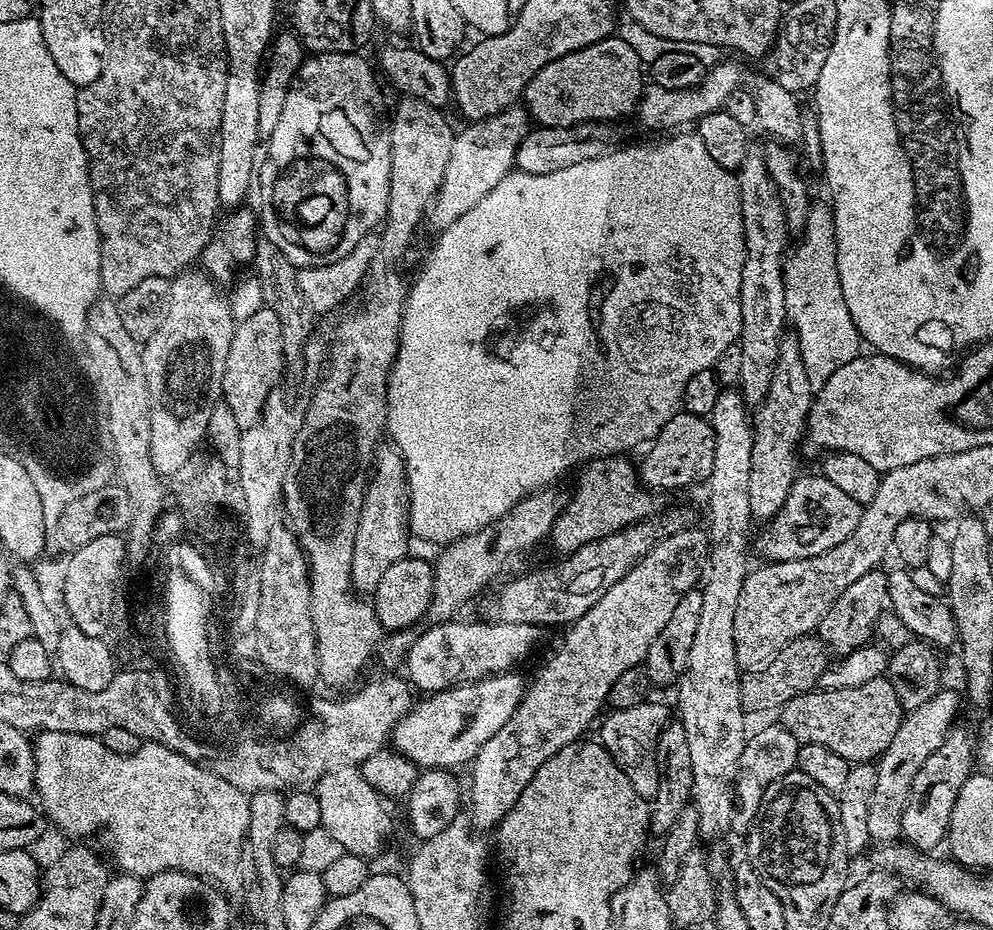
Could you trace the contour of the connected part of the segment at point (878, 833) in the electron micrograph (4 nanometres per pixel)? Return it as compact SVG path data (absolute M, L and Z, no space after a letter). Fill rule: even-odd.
M942 690L930 698L930 702L922 702L922 706L911 709L901 720L898 734L890 738L890 746L875 761L876 785L870 802L870 814L866 814L866 830L869 841L883 846L901 839L900 823L906 810L906 802L910 794L910 786L914 782L914 774L922 770L922 762L942 746L942 742L953 731L957 723L956 715L960 712L962 696L956 692Z

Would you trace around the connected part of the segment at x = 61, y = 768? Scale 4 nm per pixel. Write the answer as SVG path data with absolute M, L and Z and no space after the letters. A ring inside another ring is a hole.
M37 731L34 736L32 753L36 767L34 792L35 795L40 795L38 804L45 817L68 838L72 838L72 836L92 836L95 832L104 831L108 835L109 842L113 844L112 856L116 859L116 864L120 867L117 869L121 873L147 878L159 872L192 872L195 876L205 877L212 882L220 882L223 876L228 876L231 872L233 875L239 869L240 858L246 848L248 823L250 822L249 797L242 790L232 786L230 782L226 782L226 779L220 777L211 767L201 766L174 749L151 742L141 743L136 751L123 756L121 752L107 748L103 739L96 736L83 736L78 733Z

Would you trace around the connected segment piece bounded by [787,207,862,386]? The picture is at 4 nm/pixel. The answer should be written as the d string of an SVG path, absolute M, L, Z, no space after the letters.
M813 207L810 216L813 221L817 220L824 225L819 228L815 222L809 222L802 229L804 237L796 248L796 272L791 279L796 288L804 288L804 292L792 292L787 315L792 324L796 323L794 332L800 337L800 353L806 366L806 378L810 378L812 385L819 386L826 382L826 378L830 378L830 374L834 374L834 370L846 366L855 356L861 355L862 337L842 298L836 265L836 233L829 223L829 209Z

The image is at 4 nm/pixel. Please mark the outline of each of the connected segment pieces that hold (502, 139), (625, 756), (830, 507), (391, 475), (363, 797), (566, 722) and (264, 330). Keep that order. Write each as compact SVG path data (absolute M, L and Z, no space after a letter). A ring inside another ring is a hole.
M513 106L502 109L500 113L469 123L455 133L450 146L450 162L446 162L446 174L442 178L442 186L436 191L436 198L430 209L430 224L436 230L449 228L466 210L471 210L513 171L518 146L522 138L530 131L528 109L523 106Z
M645 702L629 708L618 708L609 711L599 721L599 743L614 758L616 765L624 771L626 778L630 778L630 786L634 786L636 793L646 802L651 802L654 794L658 794L658 782L660 781L660 766L656 743L662 734L662 730L670 723L668 708L664 704L652 704Z
M823 474L801 475L792 484L786 502L778 514L767 521L764 533L760 536L760 548L769 561L797 560L810 558L838 546L858 526L862 506L850 498L843 490L838 490Z
M395 446L384 447L376 449L374 467L370 472L368 488L364 492L358 532L354 538L352 587L361 593L366 592L364 594L372 594L382 574L409 551L408 478L404 470L404 459L400 457L400 451Z
M355 765L339 767L338 770L326 773L322 779L316 782L314 791L318 798L318 804L321 807L321 827L328 830L342 844L345 851L354 853L354 855L367 860L374 859L373 857L381 852L392 832L392 818L384 806L385 801L383 797L366 782L359 767Z
M699 526L658 542L565 631L568 633L560 649L525 687L522 702L510 722L471 761L472 789L467 789L466 804L472 807L470 819L477 829L495 829L537 770L558 750L575 744L587 733L584 731L592 719L594 724L601 715L600 707L605 707L618 674L644 664L650 642L662 634L662 626L678 607L678 598L701 583L709 549L709 533Z
M262 307L250 318L237 323L230 342L230 354L226 354L222 401L234 414L240 429L254 426L260 421L266 398L281 383L280 375L285 375L285 372L282 330L278 326L278 314L274 314L274 310Z

